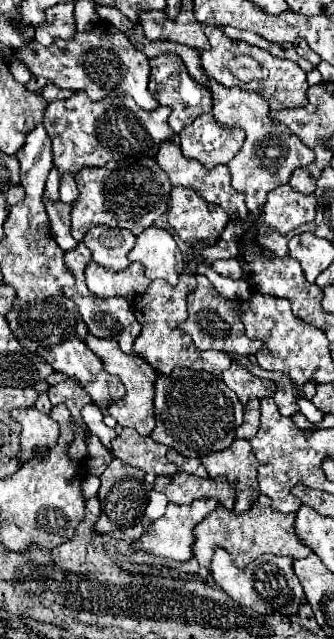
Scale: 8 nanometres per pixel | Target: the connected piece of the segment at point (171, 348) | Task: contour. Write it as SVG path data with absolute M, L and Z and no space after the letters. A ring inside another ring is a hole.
M182 275L176 287L170 287L160 279L150 283L142 299L134 305L134 315L142 325L142 331L134 341L134 351L162 375L170 375L174 369L200 369L220 377L232 365L228 353L202 353L200 349L194 349L190 335L182 333L180 329L180 323L186 319L186 295L194 291L194 285L194 275Z

